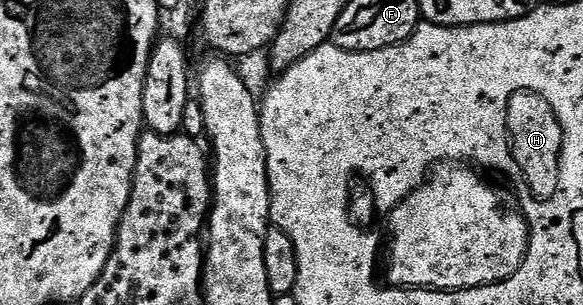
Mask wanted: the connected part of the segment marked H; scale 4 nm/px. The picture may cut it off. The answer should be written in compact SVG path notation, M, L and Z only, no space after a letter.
M519 89L511 95L507 104L507 144L509 157L519 168L527 189L535 199L546 199L554 195L559 186L559 156L563 150L561 123L539 93Z

